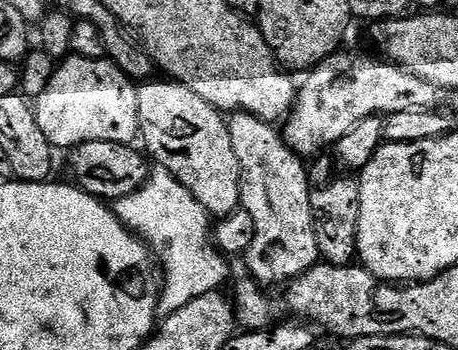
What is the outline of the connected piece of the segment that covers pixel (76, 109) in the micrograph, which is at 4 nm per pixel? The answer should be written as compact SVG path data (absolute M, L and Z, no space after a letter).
M72 54L56 66L49 89L34 100L37 125L52 148L72 149L85 142L134 144L140 138L139 87L110 59L86 59Z

